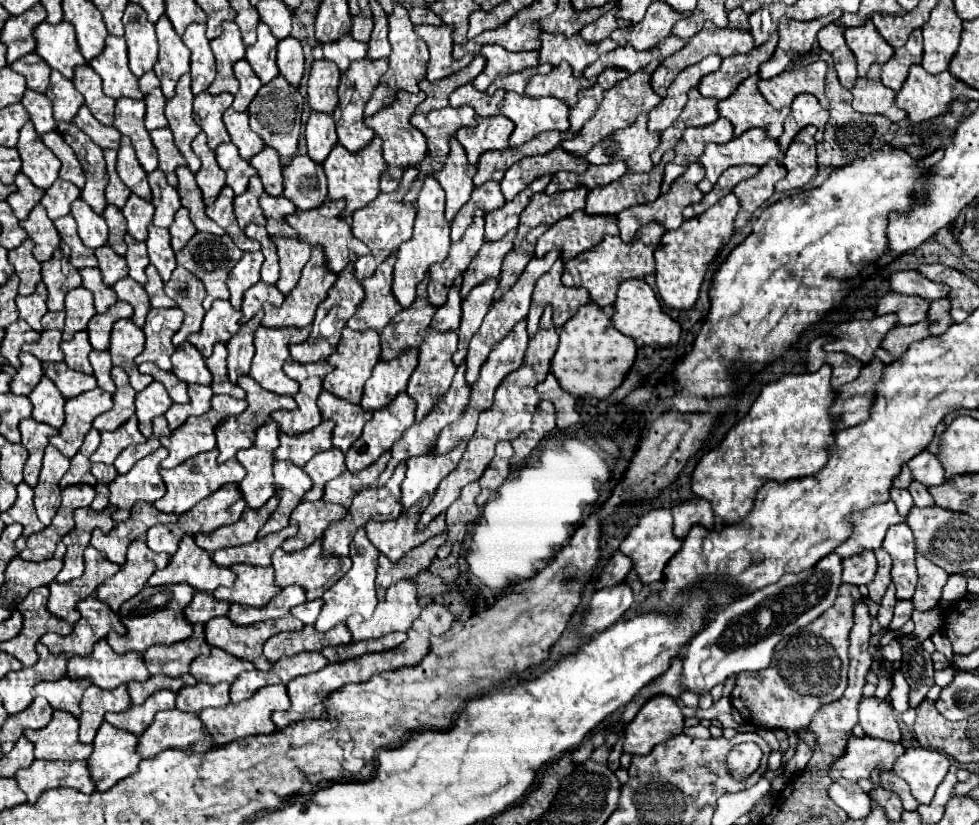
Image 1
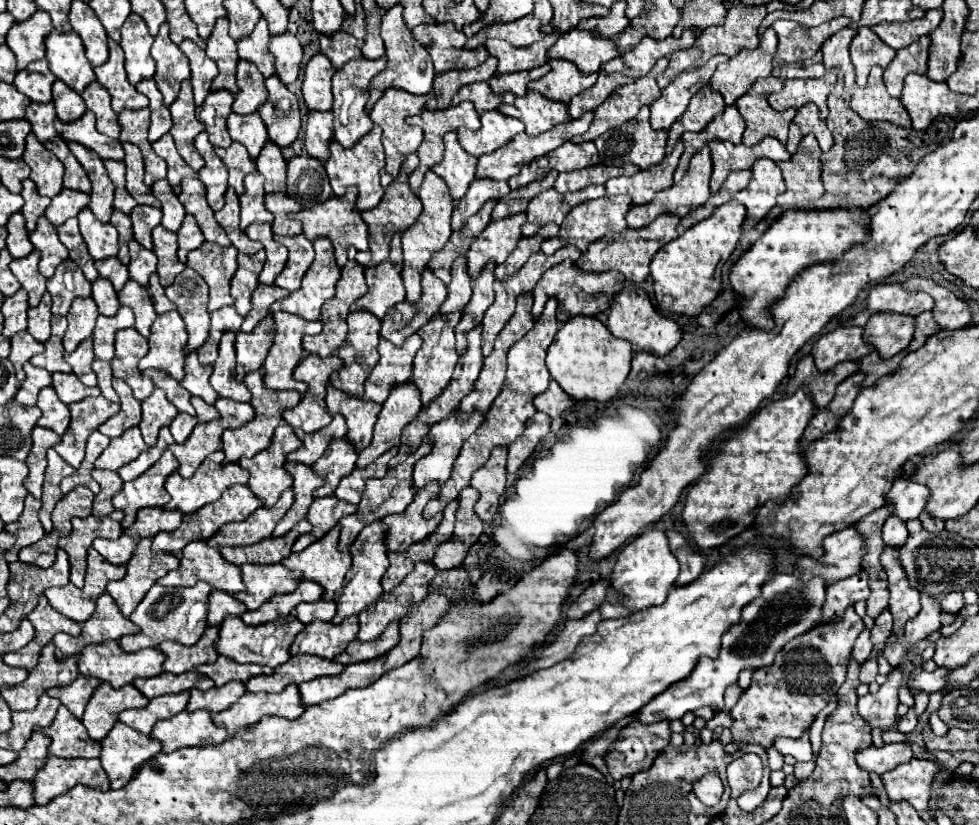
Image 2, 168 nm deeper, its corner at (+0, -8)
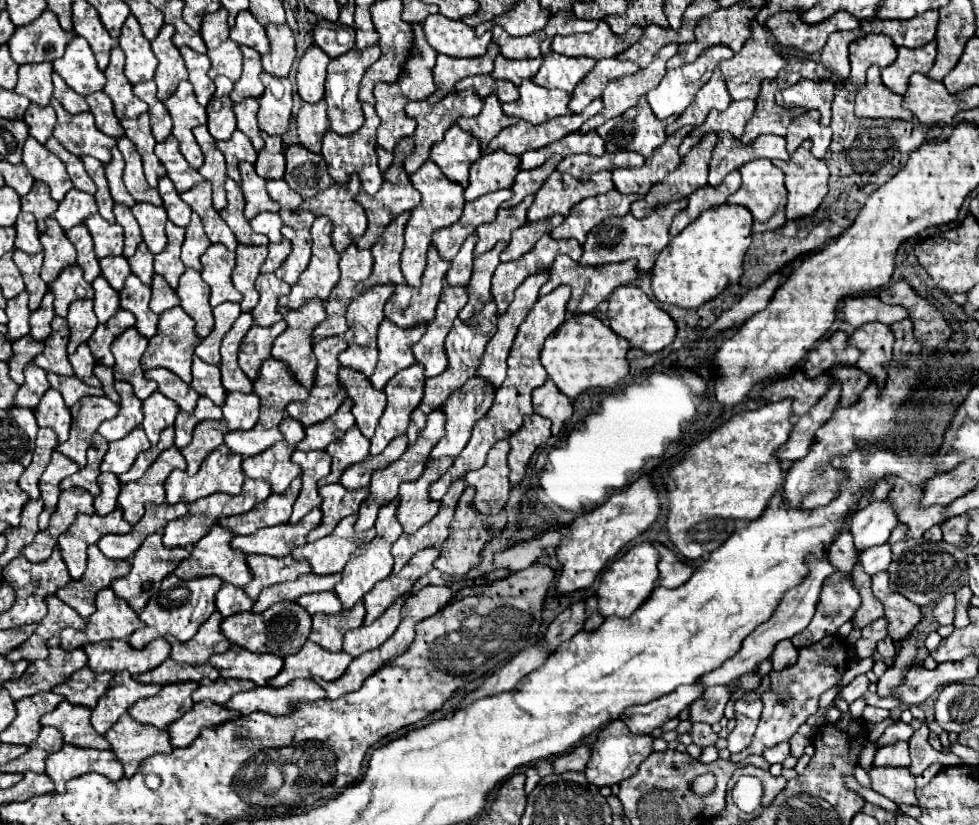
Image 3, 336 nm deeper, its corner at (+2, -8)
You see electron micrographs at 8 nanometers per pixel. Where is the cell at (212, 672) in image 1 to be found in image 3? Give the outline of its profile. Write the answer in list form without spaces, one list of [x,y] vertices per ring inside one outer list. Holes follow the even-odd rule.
[[[235,644],[227,652],[211,656],[209,662],[221,670],[221,678],[249,678],[257,686],[269,686],[269,680],[283,668],[281,656],[251,652]]]

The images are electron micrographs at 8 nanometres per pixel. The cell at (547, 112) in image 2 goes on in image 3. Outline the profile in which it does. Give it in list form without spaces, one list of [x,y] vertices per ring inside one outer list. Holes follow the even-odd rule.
[[[523,80],[519,86],[521,98],[517,100],[517,112],[515,116],[531,122],[531,124],[541,124],[547,122],[555,116],[565,116],[571,114],[569,110],[569,92],[559,92],[559,90],[549,90],[541,88],[531,80]]]

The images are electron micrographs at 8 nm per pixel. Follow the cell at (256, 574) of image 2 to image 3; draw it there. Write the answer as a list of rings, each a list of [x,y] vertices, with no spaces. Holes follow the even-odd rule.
[[[251,554],[247,556],[247,564],[253,572],[253,580],[245,586],[245,592],[255,600],[259,592],[267,586],[295,580],[301,574],[311,572],[311,564],[307,560],[297,560],[293,556],[263,556],[263,554]]]

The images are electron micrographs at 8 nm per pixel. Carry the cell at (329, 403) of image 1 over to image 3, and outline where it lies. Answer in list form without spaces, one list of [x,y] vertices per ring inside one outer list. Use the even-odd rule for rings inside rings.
[[[341,368],[339,376],[343,380],[343,386],[347,388],[349,398],[355,402],[353,416],[357,420],[357,428],[363,430],[363,436],[373,438],[377,422],[387,404],[385,392],[375,390],[371,380],[363,372],[357,372],[351,368]]]

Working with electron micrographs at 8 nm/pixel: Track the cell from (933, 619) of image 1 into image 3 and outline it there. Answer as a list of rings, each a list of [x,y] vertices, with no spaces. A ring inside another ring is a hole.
[[[885,636],[885,638],[879,640],[879,644],[877,644],[877,652],[879,652],[883,658],[895,656],[895,642],[893,642],[889,636]]]

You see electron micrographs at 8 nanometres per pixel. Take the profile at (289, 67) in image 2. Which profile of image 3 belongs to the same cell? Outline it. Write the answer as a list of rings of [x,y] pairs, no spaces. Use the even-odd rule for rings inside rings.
[[[267,24],[265,26],[271,50],[261,58],[263,70],[273,76],[287,76],[295,60],[295,38],[287,24]]]

